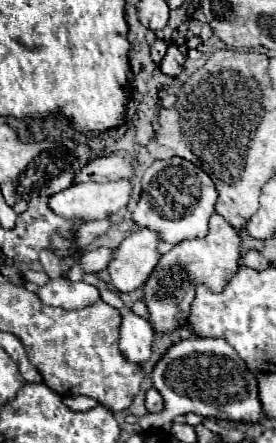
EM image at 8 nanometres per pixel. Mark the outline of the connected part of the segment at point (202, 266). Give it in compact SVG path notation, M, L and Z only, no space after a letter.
M212 214L210 232L204 238L184 240L162 256L148 282L144 284L144 302L150 312L150 324L158 332L170 332L180 324L186 324L190 302L194 300L194 286L204 282L212 292L220 292L230 276L238 270L240 236L220 214Z

